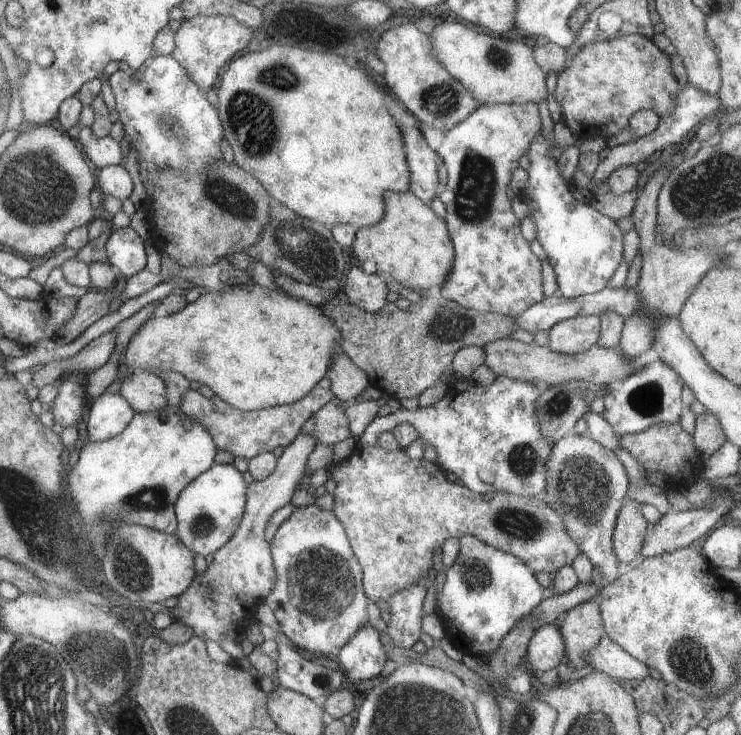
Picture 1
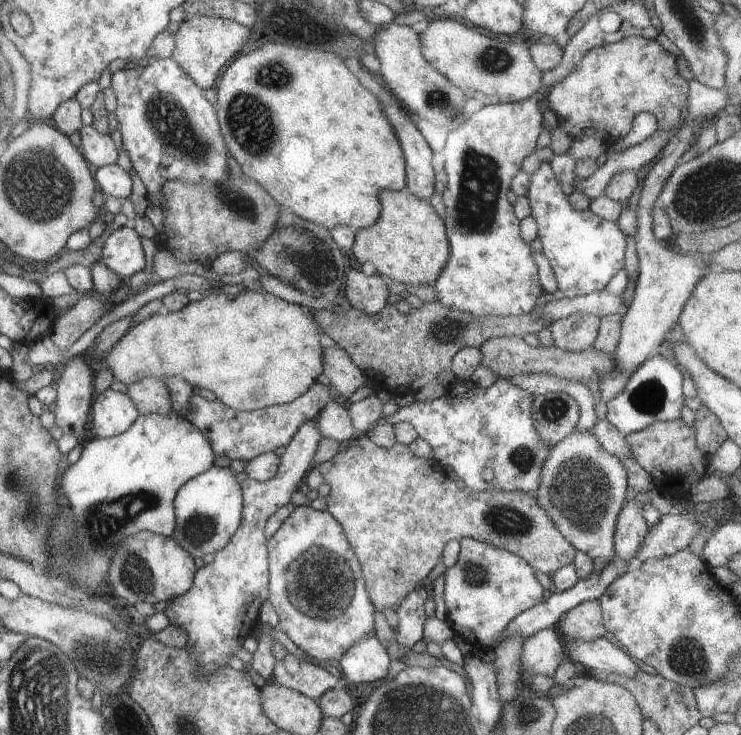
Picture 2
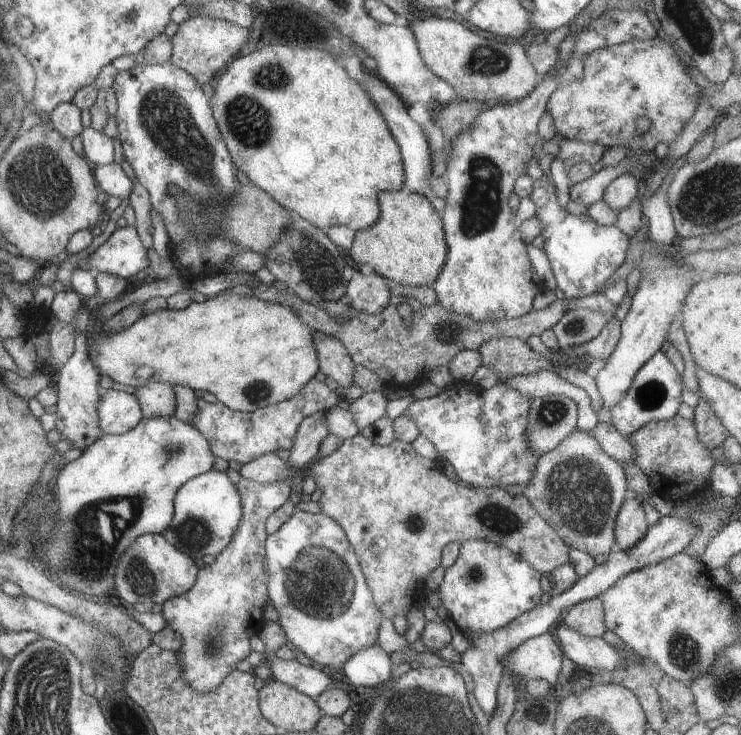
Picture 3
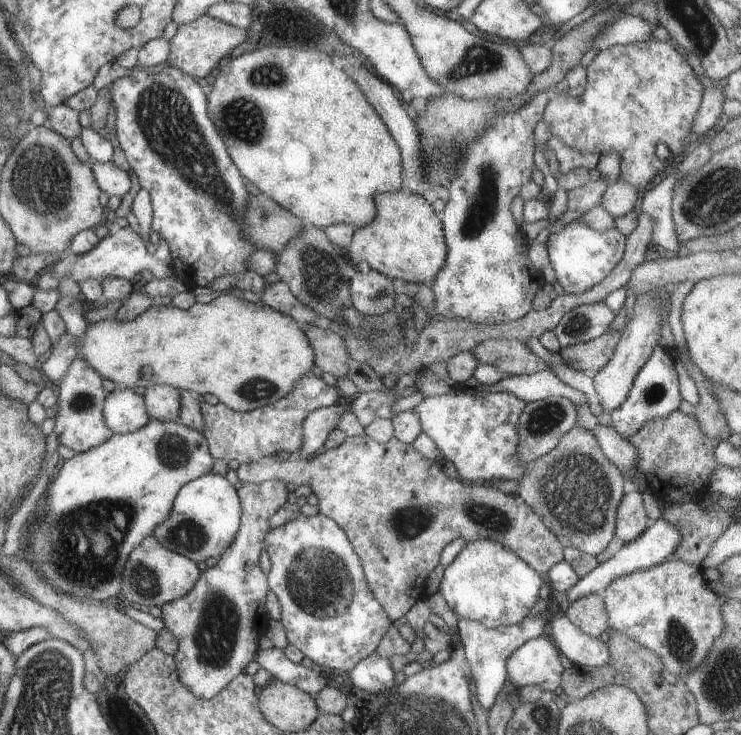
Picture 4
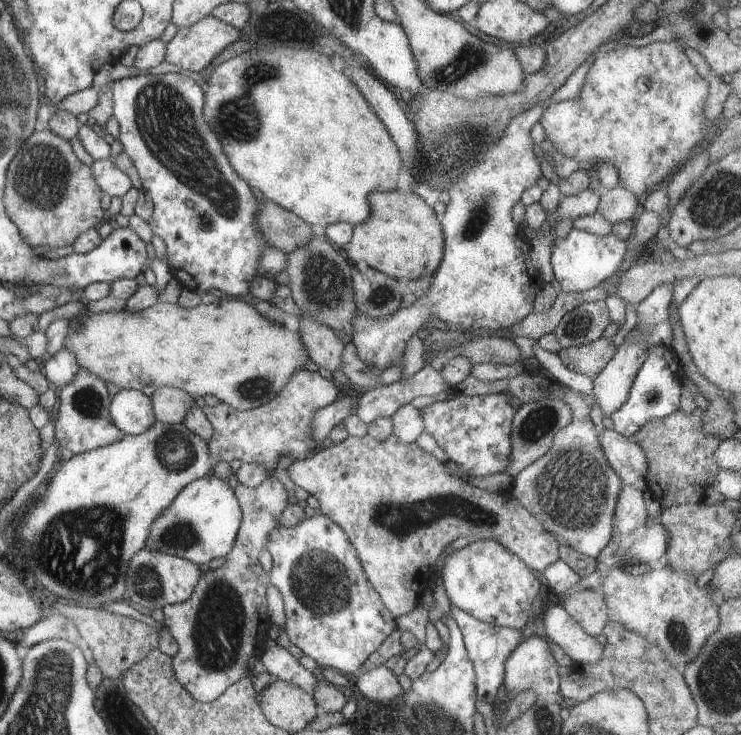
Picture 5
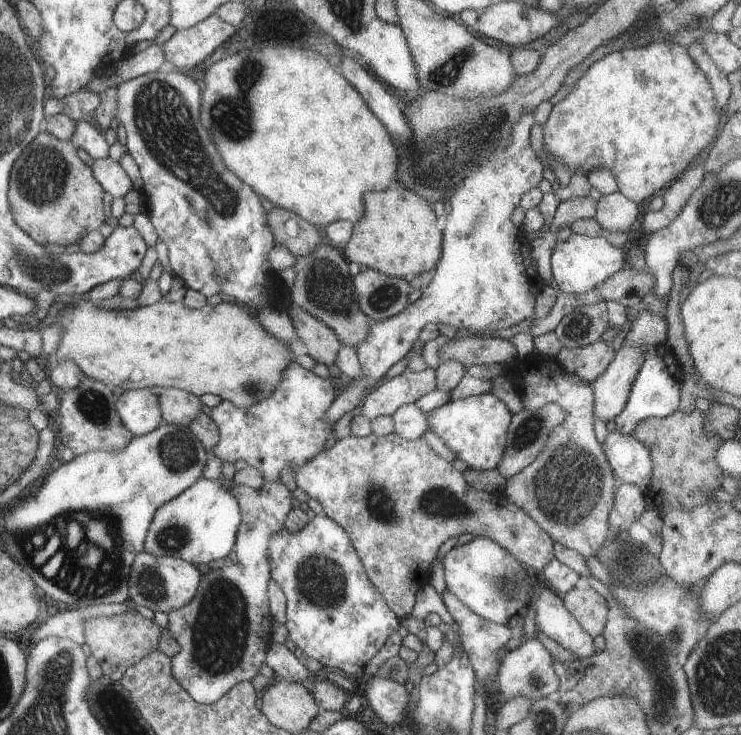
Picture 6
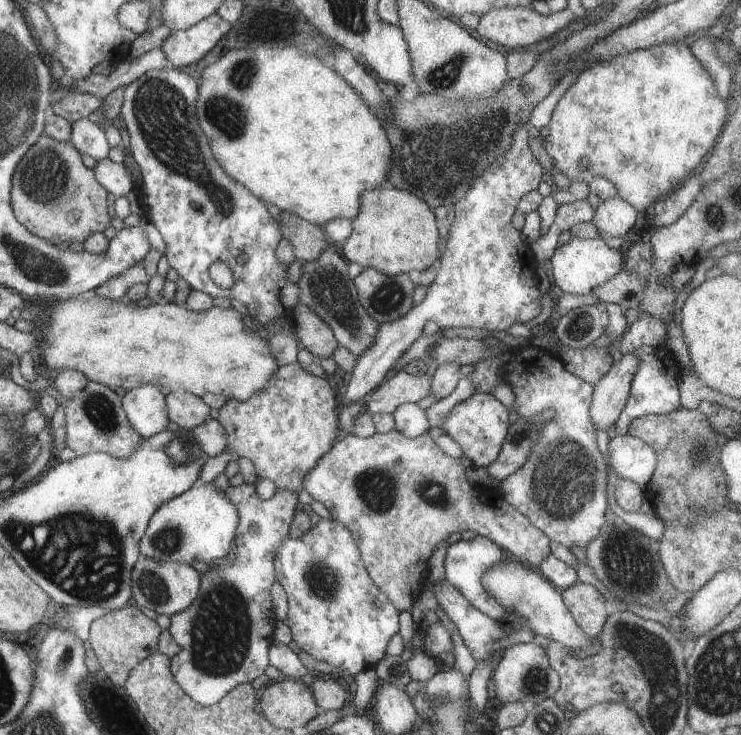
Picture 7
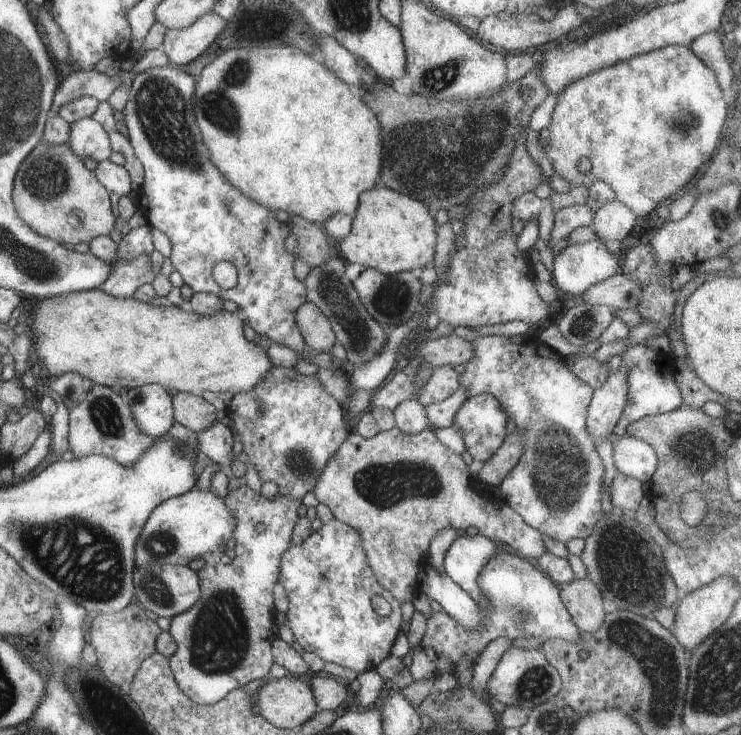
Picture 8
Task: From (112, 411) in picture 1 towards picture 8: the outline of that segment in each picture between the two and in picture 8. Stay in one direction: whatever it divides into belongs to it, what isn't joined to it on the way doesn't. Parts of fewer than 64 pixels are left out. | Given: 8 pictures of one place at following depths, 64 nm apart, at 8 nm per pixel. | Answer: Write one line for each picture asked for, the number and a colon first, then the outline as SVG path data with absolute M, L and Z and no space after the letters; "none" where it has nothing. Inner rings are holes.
2: M103 390L101 394L95 394L91 406L91 434L93 438L113 438L129 430L139 416L129 394Z
3: M103 390L99 402L99 426L105 436L121 436L143 420L139 398L121 390Z
4: M113 390L103 404L103 416L107 426L115 434L135 434L151 420L147 402L131 390Z
5: M119 390L111 398L111 422L121 432L125 432L125 436L141 436L145 430L149 430L157 422L151 396L145 396L141 390Z
6: M149 388L123 392L117 398L115 408L119 410L125 430L129 430L135 438L147 436L163 424L159 396L155 396Z
7: M139 386L125 392L121 400L127 420L131 422L133 432L137 432L139 436L151 438L171 426L167 414L167 398L165 394L161 394L159 386Z
8: M157 384L139 386L127 392L127 406L131 408L131 416L141 434L151 438L161 438L175 426L175 408L171 392Z

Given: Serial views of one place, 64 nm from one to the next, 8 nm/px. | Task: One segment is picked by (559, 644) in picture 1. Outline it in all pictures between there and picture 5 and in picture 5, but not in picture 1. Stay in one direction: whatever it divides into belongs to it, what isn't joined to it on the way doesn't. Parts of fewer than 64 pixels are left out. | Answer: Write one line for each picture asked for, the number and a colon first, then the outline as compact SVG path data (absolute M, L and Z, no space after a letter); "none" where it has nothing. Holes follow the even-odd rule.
2: M547 628L523 642L523 650L519 656L521 662L521 674L529 680L535 674L553 678L555 668L559 662L567 658L565 644L557 628Z
3: M547 632L519 644L511 652L511 656L503 660L503 666L513 676L517 676L521 686L525 686L527 680L539 678L545 680L549 688L555 692L559 688L557 676L561 672L561 658L563 652L559 642L553 638L551 632Z
4: M547 634L527 640L505 660L507 686L519 692L523 686L535 684L541 686L547 696L557 694L563 672L559 656L557 646Z
5: M527 636L507 656L503 686L511 694L531 690L537 698L547 698L559 692L559 666L547 650L545 638Z

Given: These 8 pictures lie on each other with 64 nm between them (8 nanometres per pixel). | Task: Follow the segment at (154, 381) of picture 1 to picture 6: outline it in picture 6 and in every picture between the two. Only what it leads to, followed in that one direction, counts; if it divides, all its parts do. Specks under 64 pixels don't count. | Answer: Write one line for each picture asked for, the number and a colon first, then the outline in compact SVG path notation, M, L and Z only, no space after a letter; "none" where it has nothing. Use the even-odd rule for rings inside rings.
2: M141 378L127 386L131 402L135 402L139 414L145 416L167 416L173 410L173 400L167 384L157 378Z
3: M145 382L141 388L137 388L135 396L139 398L143 418L173 418L177 408L177 396L175 388L165 382Z
4: M149 386L143 392L143 398L147 402L147 412L151 420L161 422L177 422L179 410L183 406L183 394L179 388L173 386Z
5: M157 388L151 394L157 422L179 426L185 422L189 410L195 406L195 398L179 388Z
6: M159 388L159 406L163 414L165 424L189 428L187 424L193 422L193 418L199 418L203 402L195 394L187 394L185 390L175 388Z

